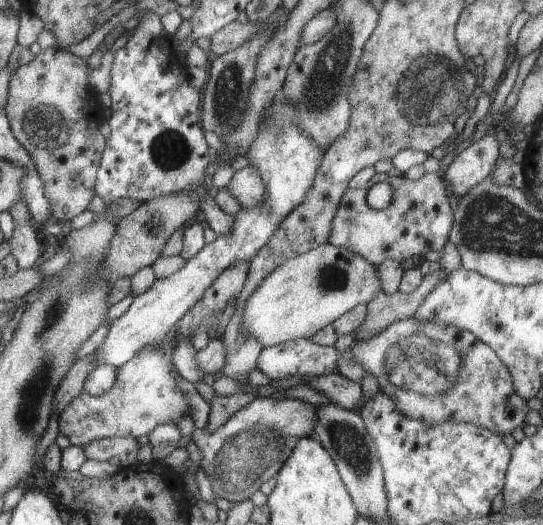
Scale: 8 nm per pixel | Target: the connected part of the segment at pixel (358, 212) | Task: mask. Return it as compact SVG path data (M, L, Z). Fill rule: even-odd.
M426 173L417 180L404 176L374 174L367 186L347 188L331 225L330 243L364 256L373 264L387 259L409 265L411 257L427 251L441 251L448 243L455 223L455 213L448 200L446 181L438 174ZM386 182L392 186L394 201L386 209L372 209L367 205L368 187Z

